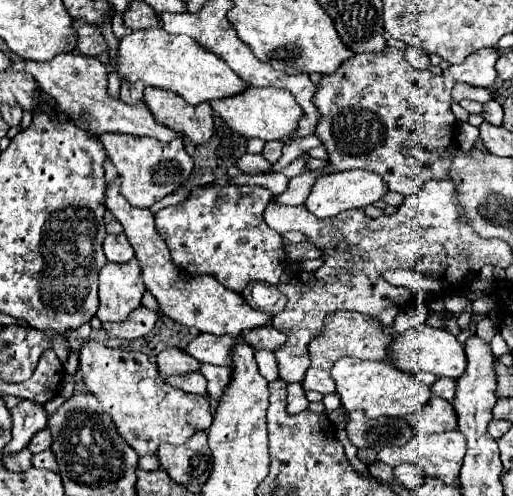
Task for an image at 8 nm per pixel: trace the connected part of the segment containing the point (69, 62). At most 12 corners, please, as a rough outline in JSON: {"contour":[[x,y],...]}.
{"contour":[[83,54],[25,60],[59,112],[97,136],[183,138],[143,102],[107,92],[109,68]]}

